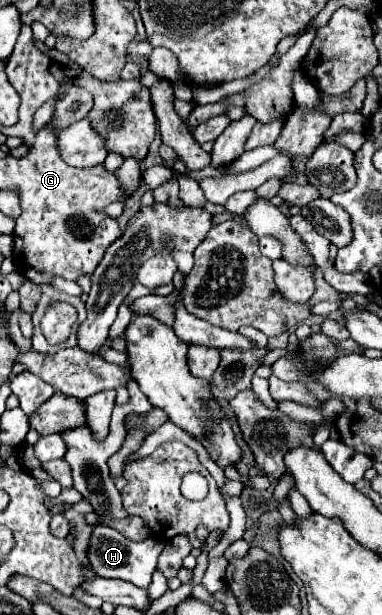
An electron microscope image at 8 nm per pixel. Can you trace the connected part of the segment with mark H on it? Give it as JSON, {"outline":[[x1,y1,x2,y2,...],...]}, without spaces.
{"outline":[[103,523,93,525,93,533,89,539,89,551,87,551,87,559,93,567,93,571,99,577,115,577,115,579,123,579,129,583,135,583,137,587,147,589,151,583,151,575,157,567,157,557,163,551,165,543,161,539,149,537,145,541,131,541,125,535,121,535,119,531,115,531,113,527,107,527]]}

